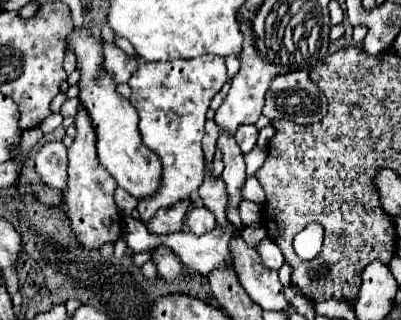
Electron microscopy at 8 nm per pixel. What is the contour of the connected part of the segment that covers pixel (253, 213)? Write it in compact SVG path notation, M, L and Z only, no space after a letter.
M241 200L239 204L239 218L243 222L243 226L251 226L251 224L257 224L261 218L259 218L259 204L251 202L251 200Z

